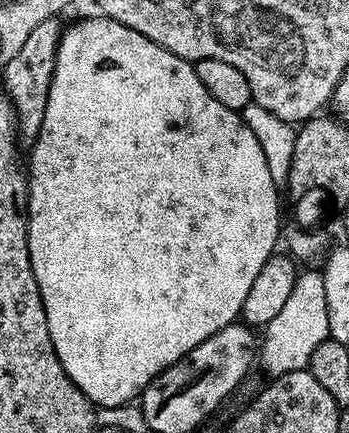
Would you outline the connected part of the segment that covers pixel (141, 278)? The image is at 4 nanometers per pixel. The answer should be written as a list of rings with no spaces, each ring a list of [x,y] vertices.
[[[95,16],[88,17],[85,21],[80,21],[77,25],[70,26],[69,29],[67,26],[60,35],[58,51],[56,52],[56,66],[50,83],[50,95],[46,99],[46,115],[42,119],[42,127],[36,137],[36,142],[30,146],[32,158],[29,161],[27,158],[26,161],[28,175],[28,250],[30,251],[30,267],[34,271],[34,279],[38,283],[38,291],[42,295],[42,303],[46,311],[46,323],[50,327],[50,339],[54,343],[54,351],[58,355],[66,375],[70,375],[72,382],[89,397],[93,405],[102,408],[114,408],[119,405],[127,405],[133,399],[139,398],[144,388],[158,374],[166,371],[166,367],[170,367],[175,361],[182,359],[190,351],[194,351],[194,347],[198,347],[198,343],[202,343],[210,335],[222,331],[222,327],[233,324],[243,314],[246,295],[250,292],[250,283],[254,283],[255,277],[258,276],[258,271],[262,271],[262,267],[277,252],[276,241],[278,245],[282,237],[282,220],[280,221],[281,190],[270,177],[269,168],[266,165],[266,157],[262,153],[261,144],[254,137],[254,132],[250,131],[250,127],[246,125],[237,110],[230,107],[222,107],[222,103],[218,103],[218,99],[214,99],[210,95],[210,91],[206,91],[206,87],[202,87],[202,79],[198,79],[196,66],[193,62],[185,61],[183,57],[174,55],[166,47],[146,39],[146,35],[142,35],[122,23],[118,23],[112,17]]]

